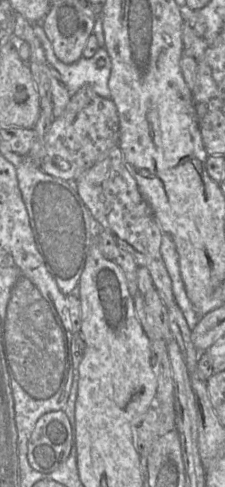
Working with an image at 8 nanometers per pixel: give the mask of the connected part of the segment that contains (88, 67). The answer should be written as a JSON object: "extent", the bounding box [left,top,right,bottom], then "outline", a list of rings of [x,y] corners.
{"extent":[34,24,112,98],"outline":[[[41,24],[34,26],[34,32],[42,44],[49,67],[59,72],[71,97],[82,87],[90,86],[97,95],[110,98],[108,80],[112,63],[104,47],[99,47],[91,58],[81,57],[72,64],[65,64],[56,57],[53,46]]]}

